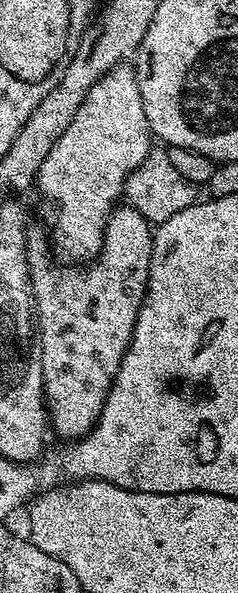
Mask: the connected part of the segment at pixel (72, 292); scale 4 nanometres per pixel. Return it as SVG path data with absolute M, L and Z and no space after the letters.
M119 206L107 219L98 256L86 266L54 264L48 241L44 237L43 240L35 234L27 237L43 399L50 431L55 431L60 441L74 442L88 436L101 418L101 410L133 338L137 314L147 293L155 237L153 225L136 208Z

